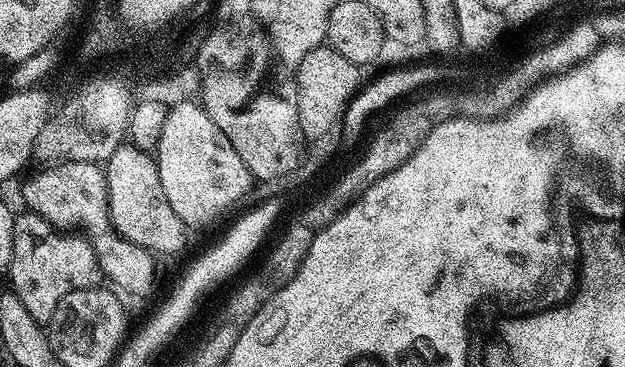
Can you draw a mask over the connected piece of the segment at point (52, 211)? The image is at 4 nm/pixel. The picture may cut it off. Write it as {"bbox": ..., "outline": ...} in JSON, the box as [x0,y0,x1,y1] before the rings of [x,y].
{"bbox":[22,161,158,295],"outline":[[[72,161],[71,163],[46,165],[39,171],[42,172],[35,179],[28,180],[22,187],[22,199],[30,206],[27,208],[63,233],[81,233],[87,242],[94,247],[98,268],[102,270],[103,276],[107,280],[111,279],[115,283],[113,286],[119,292],[127,291],[130,295],[152,294],[154,286],[158,283],[158,267],[154,264],[156,256],[153,251],[146,251],[140,245],[128,241],[114,228],[114,223],[110,219],[110,202],[108,201],[105,170],[96,163]]]}

